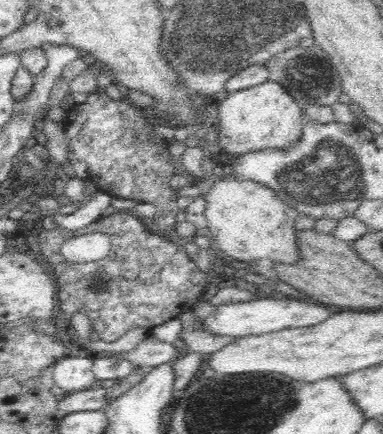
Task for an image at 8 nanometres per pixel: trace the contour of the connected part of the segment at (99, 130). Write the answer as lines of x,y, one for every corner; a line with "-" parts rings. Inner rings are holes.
102,90
87,97
82,105
70,107
62,121
68,138
68,151
86,165
87,179
98,191
156,206
157,222
153,228
163,236
174,238
174,225
183,220
183,210
176,206
180,195
168,184
178,173
166,143
147,139
152,125
146,121
143,109
127,100
113,101

